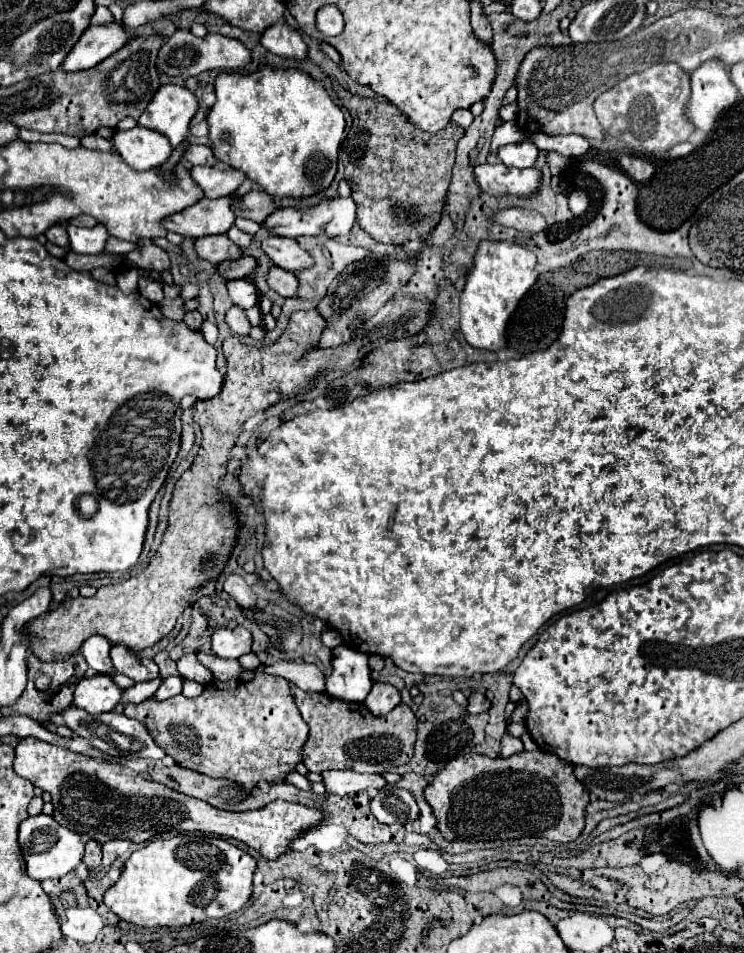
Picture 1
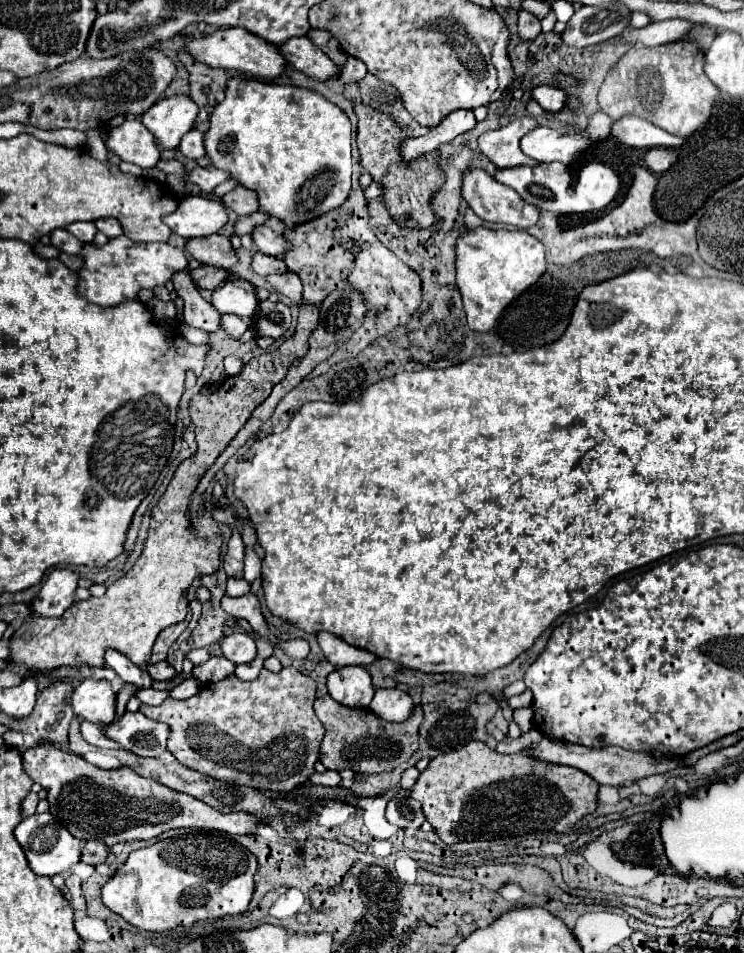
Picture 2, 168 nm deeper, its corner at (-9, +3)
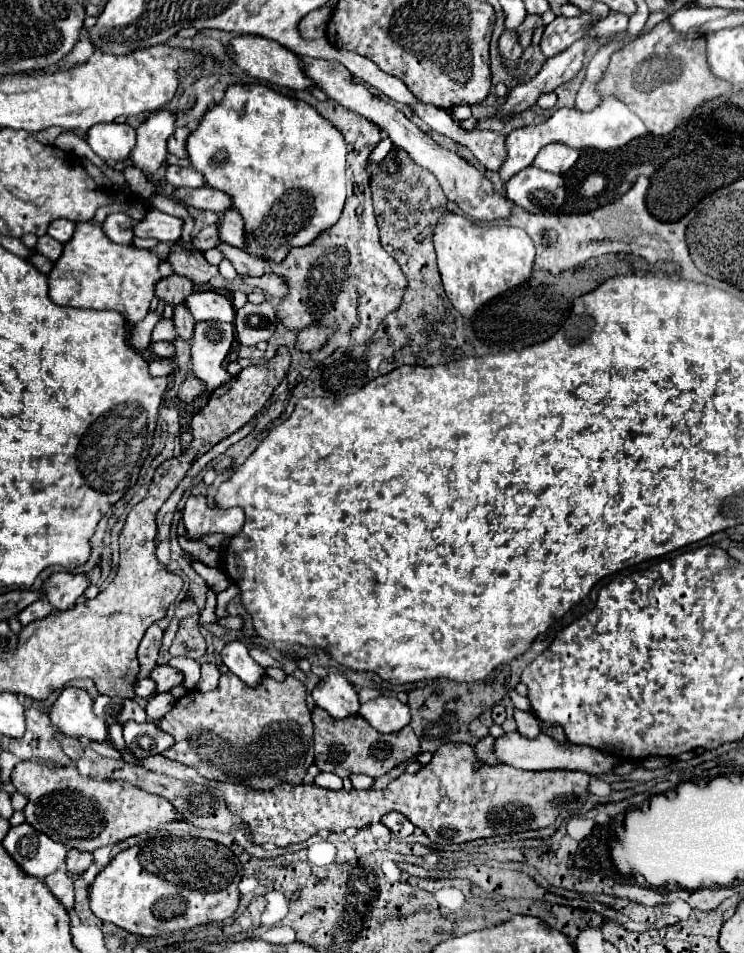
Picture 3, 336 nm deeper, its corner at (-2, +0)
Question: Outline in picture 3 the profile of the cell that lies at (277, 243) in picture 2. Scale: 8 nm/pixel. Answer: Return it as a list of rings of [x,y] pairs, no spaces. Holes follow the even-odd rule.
[[[230,209],[222,215],[220,219],[220,233],[222,241],[234,247],[244,249],[246,247],[246,229],[244,229],[244,219],[236,209]]]

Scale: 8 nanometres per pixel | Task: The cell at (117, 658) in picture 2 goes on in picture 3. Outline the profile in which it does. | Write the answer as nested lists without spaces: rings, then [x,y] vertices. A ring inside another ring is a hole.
[[[148,677],[148,679],[142,679],[142,681],[134,683],[134,693],[136,693],[136,697],[152,697],[154,687],[156,687],[154,681]]]

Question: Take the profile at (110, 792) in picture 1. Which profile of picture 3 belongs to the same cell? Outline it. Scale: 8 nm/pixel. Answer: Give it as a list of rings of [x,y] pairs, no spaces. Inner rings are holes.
[[[20,761],[12,771],[12,783],[22,795],[26,795],[30,799],[30,803],[24,809],[26,821],[34,829],[52,837],[54,841],[58,841],[66,847],[80,849],[80,851],[94,851],[98,847],[124,841],[132,835],[148,833],[152,829],[158,829],[160,825],[182,821],[182,815],[174,809],[174,805],[170,805],[168,799],[142,791],[136,785],[126,783],[126,781],[110,781],[110,779],[96,781],[92,777],[84,777],[78,773],[76,767],[60,767],[60,765],[46,767],[36,761]]]

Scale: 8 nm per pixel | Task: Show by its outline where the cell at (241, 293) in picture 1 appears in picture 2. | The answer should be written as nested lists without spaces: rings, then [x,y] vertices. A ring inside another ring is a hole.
[[[245,280],[227,282],[221,288],[213,290],[211,304],[217,308],[219,314],[235,314],[249,320],[257,310],[255,288]]]

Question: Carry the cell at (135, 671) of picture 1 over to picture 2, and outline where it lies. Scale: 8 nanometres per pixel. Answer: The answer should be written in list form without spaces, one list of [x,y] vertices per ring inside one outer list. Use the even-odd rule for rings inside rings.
[[[157,662],[157,664],[149,664],[147,666],[147,672],[151,674],[153,680],[173,680],[177,678],[177,672],[171,664],[167,662]]]

